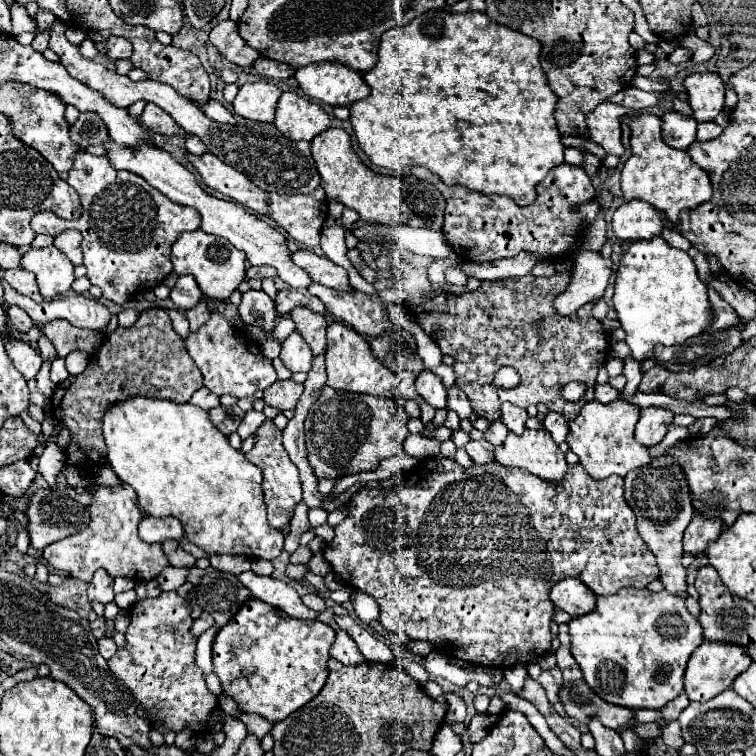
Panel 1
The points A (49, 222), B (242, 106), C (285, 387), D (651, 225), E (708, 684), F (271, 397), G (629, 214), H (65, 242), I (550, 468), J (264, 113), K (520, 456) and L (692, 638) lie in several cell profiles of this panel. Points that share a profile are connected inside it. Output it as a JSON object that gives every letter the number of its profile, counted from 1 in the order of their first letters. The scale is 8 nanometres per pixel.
{"A":1,"B":2,"C":3,"D":4,"E":5,"F":3,"G":4,"H":6,"I":7,"J":2,"K":7,"L":8}

